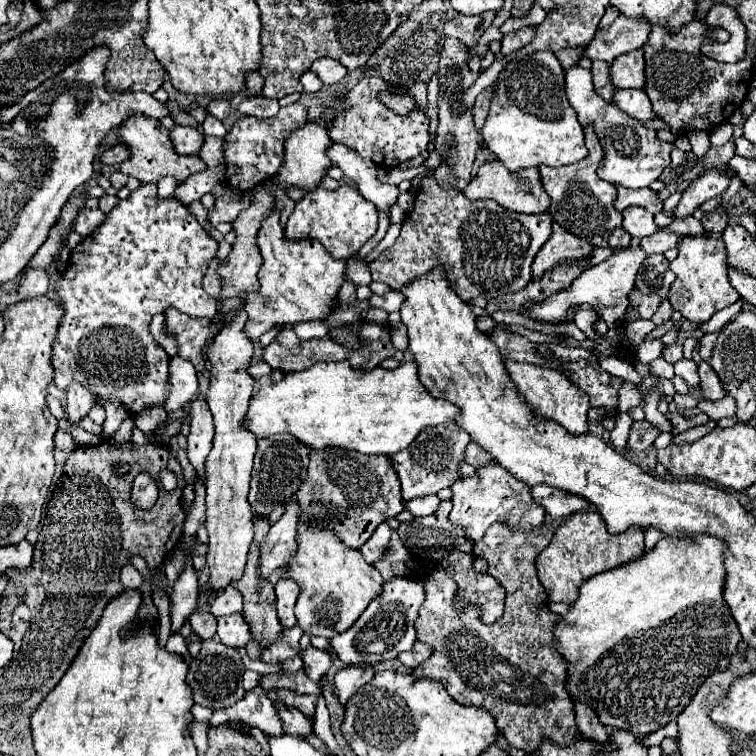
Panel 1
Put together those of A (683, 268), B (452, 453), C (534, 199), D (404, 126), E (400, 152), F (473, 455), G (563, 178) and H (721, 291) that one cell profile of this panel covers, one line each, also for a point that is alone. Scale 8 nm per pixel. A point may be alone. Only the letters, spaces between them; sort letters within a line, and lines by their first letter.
A H
B
C
D E
F
G

